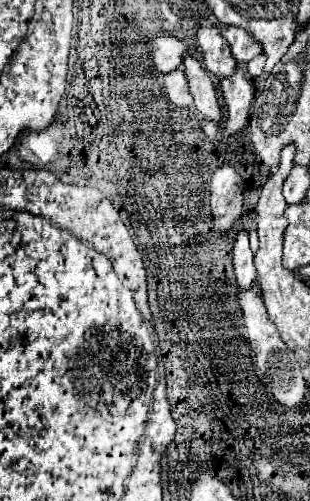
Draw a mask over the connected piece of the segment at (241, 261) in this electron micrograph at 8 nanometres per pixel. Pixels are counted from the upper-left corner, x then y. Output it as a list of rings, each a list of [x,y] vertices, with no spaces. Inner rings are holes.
[[[240,230],[234,238],[234,274],[236,282],[242,288],[256,286],[256,270],[254,270],[254,254],[248,246],[248,232]]]

